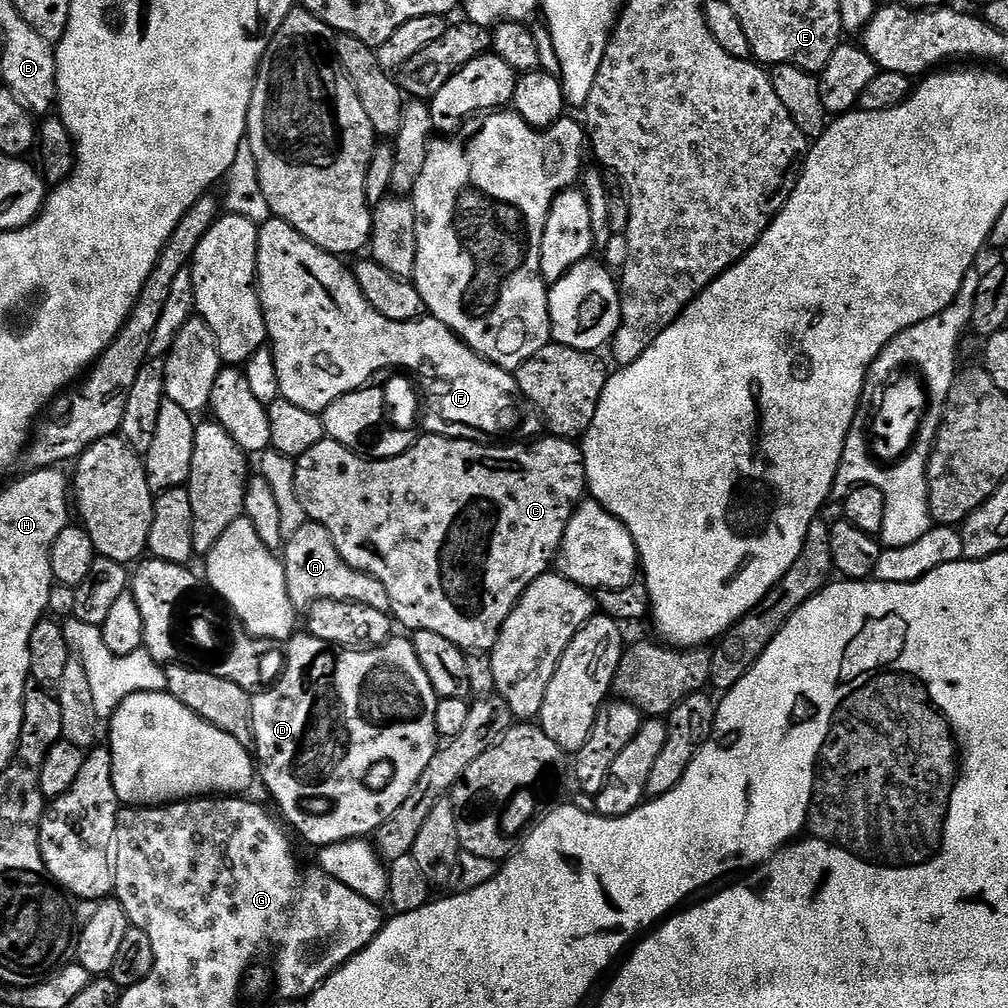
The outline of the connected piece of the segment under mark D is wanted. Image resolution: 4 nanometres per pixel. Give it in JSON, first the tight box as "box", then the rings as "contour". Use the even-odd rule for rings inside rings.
{"box":[252,634,438,849],"contour":[[[307,634],[293,635],[287,641],[288,657],[284,660],[284,673],[273,688],[257,691],[252,696],[252,744],[254,760],[258,765],[258,776],[264,779],[270,795],[276,799],[280,812],[309,840],[317,849],[328,844],[337,844],[343,840],[358,840],[371,837],[410,798],[410,790],[414,790],[414,782],[422,778],[422,770],[430,766],[430,758],[434,758],[438,747],[438,737],[434,726],[434,710],[438,699],[434,686],[430,686],[430,678],[426,678],[426,670],[422,670],[422,662],[418,662],[418,654],[414,654],[411,639],[393,638],[376,648],[367,646],[333,646]]]}

